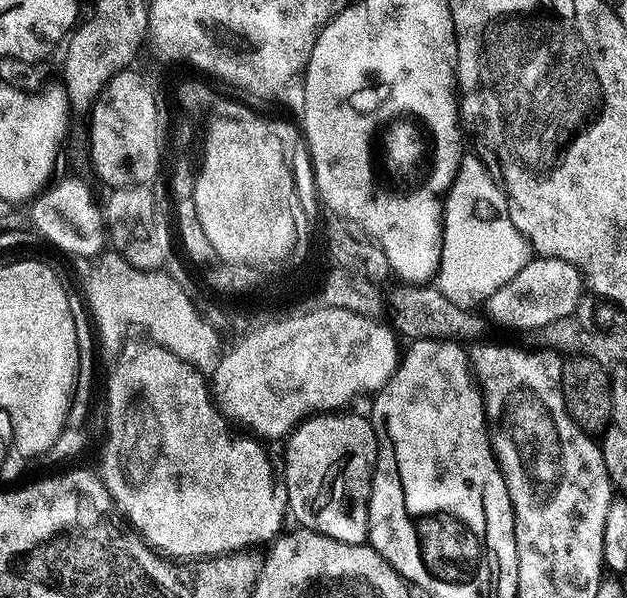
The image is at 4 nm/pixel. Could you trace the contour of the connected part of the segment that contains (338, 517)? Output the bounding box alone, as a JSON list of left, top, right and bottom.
[281,413,379,545]

